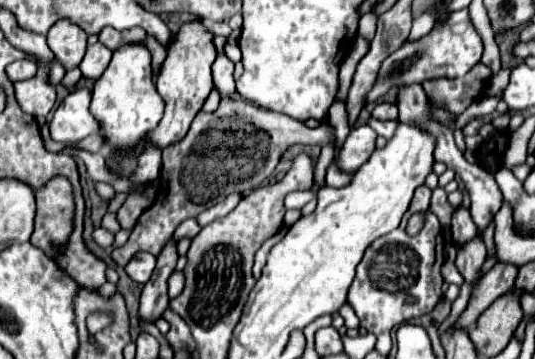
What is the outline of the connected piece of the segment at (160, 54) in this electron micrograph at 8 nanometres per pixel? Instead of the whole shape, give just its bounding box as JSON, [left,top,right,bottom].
[146,37,166,77]

